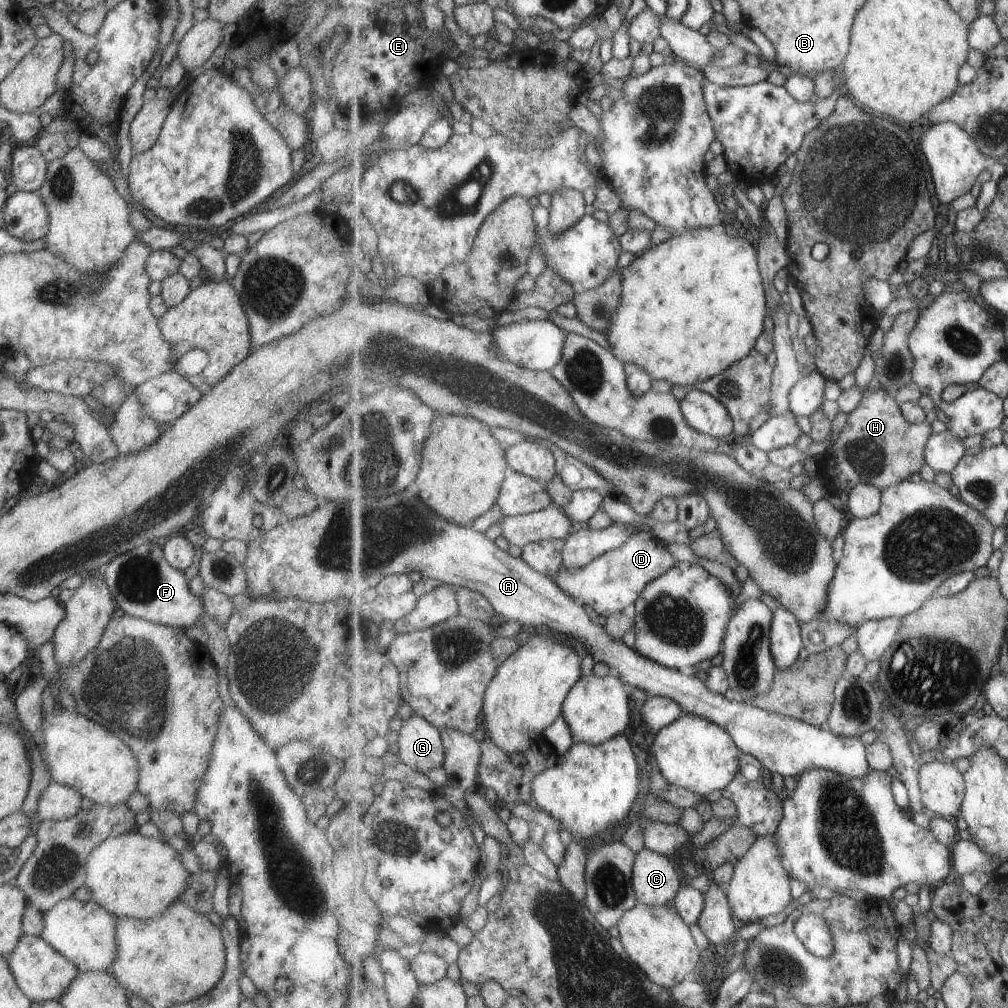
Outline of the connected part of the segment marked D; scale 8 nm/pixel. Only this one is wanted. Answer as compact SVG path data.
M644 530L636 533L624 546L607 552L587 567L570 570L563 566L554 580L576 600L609 618L626 610L630 604L636 605L647 585L680 564L667 545L652 531Z

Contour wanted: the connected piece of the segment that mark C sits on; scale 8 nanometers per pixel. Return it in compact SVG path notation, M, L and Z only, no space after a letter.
M648 848L638 853L633 881L640 903L666 906L675 901L683 888L683 877L668 855Z

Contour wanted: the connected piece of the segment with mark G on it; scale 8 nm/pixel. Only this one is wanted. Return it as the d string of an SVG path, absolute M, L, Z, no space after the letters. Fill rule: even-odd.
M414 713L404 721L398 741L404 767L425 774L445 766L447 746L443 731L422 715Z

